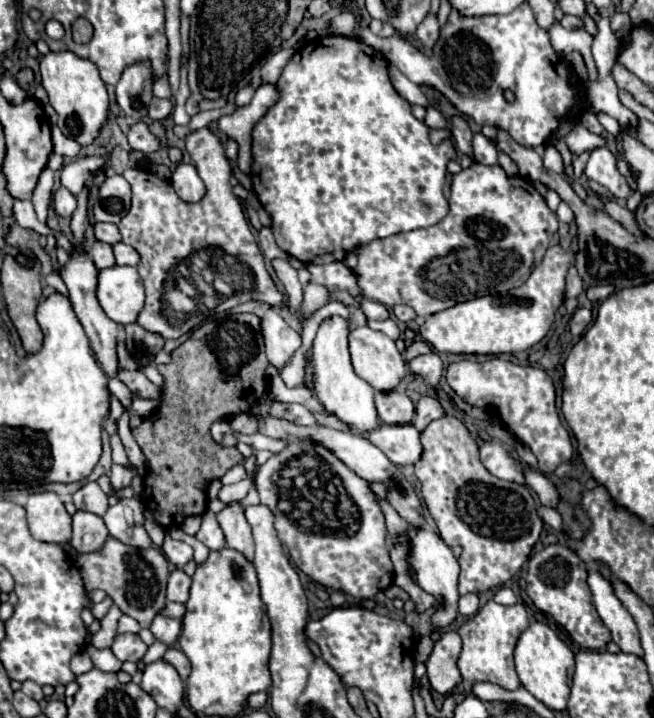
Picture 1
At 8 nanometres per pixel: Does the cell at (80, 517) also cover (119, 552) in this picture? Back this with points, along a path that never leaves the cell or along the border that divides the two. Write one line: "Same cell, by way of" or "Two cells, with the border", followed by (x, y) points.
Two cells, with the border (77, 554), (87, 554), (88, 552), (100, 550), (100, 548), (104, 545), (104, 542), (109, 538), (109, 536)

